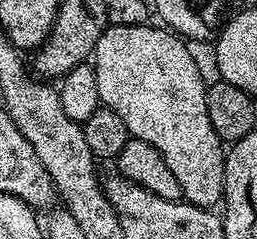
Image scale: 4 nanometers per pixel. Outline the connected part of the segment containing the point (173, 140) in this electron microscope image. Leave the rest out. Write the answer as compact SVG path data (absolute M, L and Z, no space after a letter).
M148 24L121 28L108 25L103 31L93 55L99 100L106 109L121 116L130 137L145 140L145 144L153 144L153 148L163 154L165 164L169 164L169 172L173 172L173 176L177 176L177 184L181 184L181 192L186 201L195 206L215 208L220 205L223 196L225 144L219 139L217 132L213 132L213 123L205 108L208 85L203 82L201 73L189 54L187 42L170 29L156 26Z

